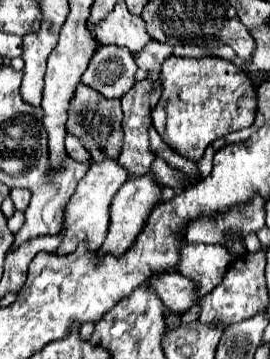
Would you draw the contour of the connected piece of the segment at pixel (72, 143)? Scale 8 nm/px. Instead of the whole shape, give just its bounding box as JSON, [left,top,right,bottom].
[65,135,91,161]

